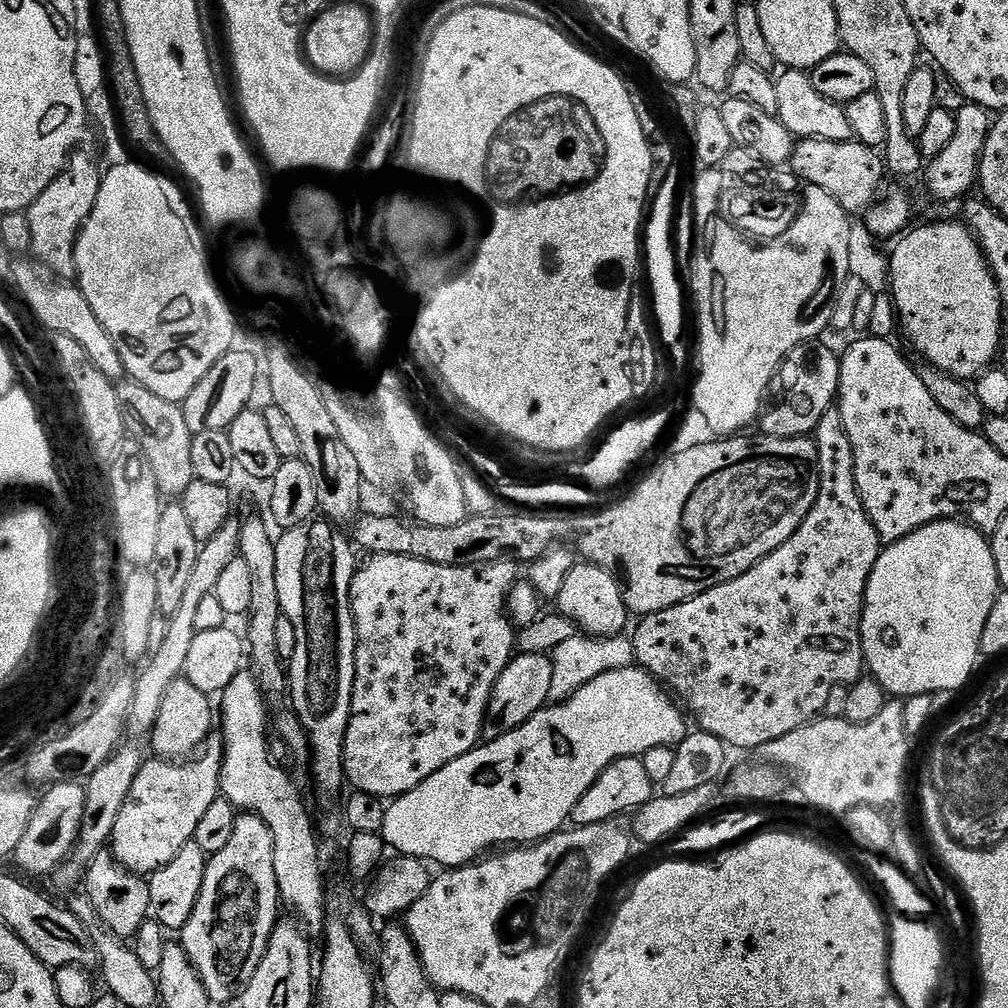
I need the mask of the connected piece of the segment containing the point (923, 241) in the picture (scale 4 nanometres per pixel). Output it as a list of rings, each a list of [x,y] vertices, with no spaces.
[[[957,220],[913,227],[895,241],[896,249],[890,252],[890,295],[896,303],[899,327],[924,355],[923,359],[954,379],[968,382],[979,377],[995,361],[992,359],[1000,348],[1006,308],[1000,302],[1000,287],[980,248],[980,241],[967,223]]]

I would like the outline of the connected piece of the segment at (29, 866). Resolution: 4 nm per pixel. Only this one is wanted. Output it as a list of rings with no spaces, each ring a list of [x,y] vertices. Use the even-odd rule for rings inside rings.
[[[72,778],[51,785],[45,792],[48,793],[44,797],[39,797],[34,814],[30,818],[30,826],[26,826],[26,834],[22,834],[22,842],[18,842],[14,861],[16,860],[22,871],[29,872],[32,876],[51,877],[71,856],[76,841],[80,839],[88,793],[83,783]]]

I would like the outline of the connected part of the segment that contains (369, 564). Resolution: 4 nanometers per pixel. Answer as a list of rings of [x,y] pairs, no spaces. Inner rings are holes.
[[[398,554],[373,555],[361,563],[352,579],[352,613],[356,627],[356,673],[352,691],[352,713],[344,739],[344,774],[349,785],[357,792],[374,794],[381,798],[405,796],[414,786],[426,782],[430,774],[442,770],[454,758],[462,758],[471,748],[481,743],[484,720],[488,717],[488,703],[500,675],[517,651],[516,634],[507,614],[508,595],[518,583],[517,565],[509,560],[497,564],[482,564],[475,568],[438,566],[434,562],[422,562],[418,558],[402,558]]]

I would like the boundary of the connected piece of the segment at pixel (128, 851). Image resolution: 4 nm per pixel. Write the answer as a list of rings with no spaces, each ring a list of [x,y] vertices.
[[[216,734],[204,741],[202,751],[195,758],[188,758],[183,762],[169,762],[163,758],[145,759],[138,772],[138,778],[134,778],[134,786],[122,806],[122,814],[118,814],[118,822],[114,822],[110,851],[117,862],[136,875],[147,878],[162,866],[166,866],[166,862],[171,862],[174,854],[182,850],[182,846],[193,843],[198,822],[205,816],[206,809],[220,796],[220,771],[223,761],[224,742]]]

